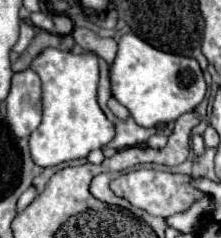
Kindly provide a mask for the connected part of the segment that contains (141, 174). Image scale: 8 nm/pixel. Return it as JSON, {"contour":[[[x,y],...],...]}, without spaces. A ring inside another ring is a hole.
{"contour":[[[137,169],[137,171],[129,171],[129,173],[113,179],[111,181],[111,191],[117,197],[127,199],[131,205],[147,211],[149,215],[167,217],[167,215],[175,215],[175,213],[187,211],[197,199],[205,197],[205,193],[199,191],[197,187],[193,187],[191,181],[193,181],[193,177],[183,175],[183,173],[167,173],[167,171],[155,171],[155,169]]]}

